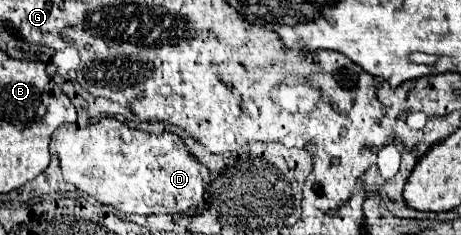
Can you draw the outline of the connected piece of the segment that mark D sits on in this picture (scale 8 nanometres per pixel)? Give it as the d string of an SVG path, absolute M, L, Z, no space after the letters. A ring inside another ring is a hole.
M101 118L89 128L65 128L55 134L55 152L61 162L63 178L75 184L85 194L93 196L99 204L113 206L125 214L172 214L186 213L199 204L205 188L209 186L209 170L197 162L185 148L185 144L171 132L145 134L115 118Z

